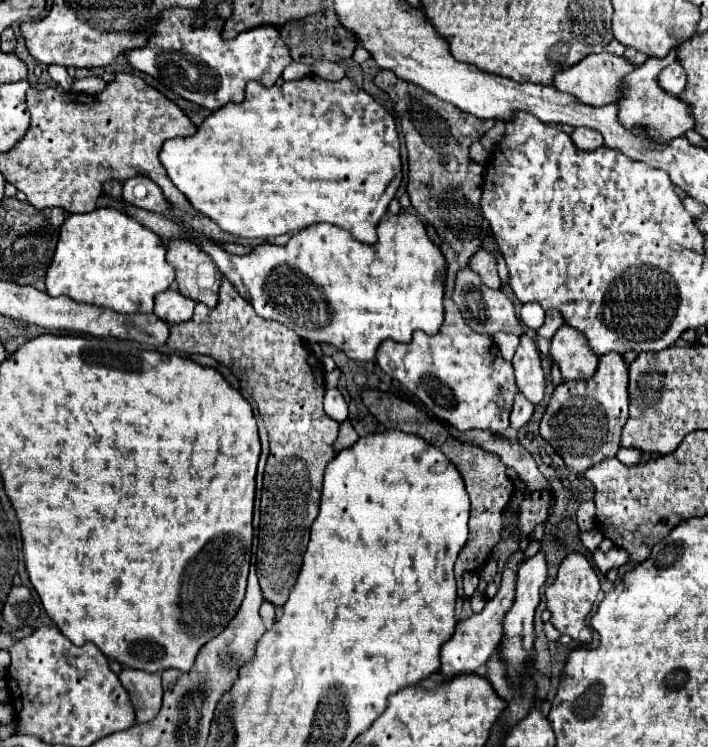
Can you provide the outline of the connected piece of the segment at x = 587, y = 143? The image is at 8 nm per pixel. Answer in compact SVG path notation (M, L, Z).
M578 127L578 129L570 135L570 139L574 141L574 145L576 145L580 151L594 151L594 149L602 147L602 141L604 141L598 131L588 129L588 127Z

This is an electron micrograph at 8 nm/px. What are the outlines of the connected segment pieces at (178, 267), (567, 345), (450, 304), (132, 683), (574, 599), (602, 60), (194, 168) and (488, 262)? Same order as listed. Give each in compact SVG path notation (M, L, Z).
M174 237L168 243L166 259L176 271L176 283L182 295L208 307L216 307L222 275L210 255L188 239Z
M562 325L552 337L550 357L558 363L562 379L590 379L598 367L598 355L588 347L588 339L570 325Z
M452 299L444 301L444 323L440 331L434 337L428 337L426 333L416 333L412 343L402 345L396 341L384 341L378 347L376 362L379 367L388 373L393 379L404 385L424 407L430 411L434 417L454 425L458 431L468 431L468 429L484 429L490 433L502 433L510 425L510 411L514 405L514 399L518 395L518 387L514 383L514 371L512 363L504 361L500 355L500 349L492 341L490 335L480 335L472 331L462 315L460 309Z
M126 667L120 673L120 683L130 695L136 713L136 723L152 721L162 707L160 673L146 673Z
M570 553L564 557L564 561L560 563L558 575L554 579L554 583L546 589L546 607L552 613L552 625L560 631L570 635L574 641L588 645L592 643L592 631L586 625L586 617L590 615L594 601L598 597L600 591L600 583L598 583L598 575L592 569L592 565L588 563L588 559L582 553Z
M602 51L598 55L588 55L586 59L576 63L574 67L558 73L554 77L554 85L558 87L558 91L570 93L570 95L578 97L586 105L608 105L608 103L616 103L616 101L622 99L624 77L628 73L632 73L632 71L634 71L634 63L626 61L624 57Z
M308 75L298 81L286 81L280 87L274 85L270 89L262 87L256 81L250 81L246 85L244 103L228 103L228 105L220 107L218 111L208 115L202 121L202 125L198 127L198 131L190 137L176 137L176 139L164 141L164 145L160 149L160 161L162 161L164 169L168 171L168 177L172 179L172 183L186 195L186 199L192 203L192 207L196 211L200 211L202 215L212 219L222 231L236 235L236 237L244 237L244 239L272 239L272 237L278 237L284 233L296 233L314 223L332 223L336 227L350 229L354 239L372 245L372 243L376 243L376 225L388 211L388 205L390 205L392 197L396 195L396 189L402 181L400 141L398 141L394 117L382 105L378 105L364 89L356 87L346 77L340 81L324 81L316 75Z
M480 247L476 251L476 255L470 259L470 267L482 277L482 281L492 287L492 289L500 289L500 277L498 277L498 269L496 269L496 257Z

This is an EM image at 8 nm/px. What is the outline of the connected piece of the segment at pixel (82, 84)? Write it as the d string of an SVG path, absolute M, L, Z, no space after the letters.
M91 76L75 79L72 85L72 91L87 95L98 95L105 89L105 87L106 83L101 77Z

